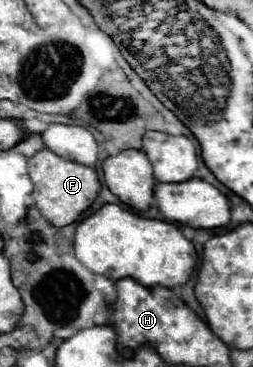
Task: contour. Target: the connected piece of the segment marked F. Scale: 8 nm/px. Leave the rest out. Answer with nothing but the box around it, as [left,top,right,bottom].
[29,150,101,226]

